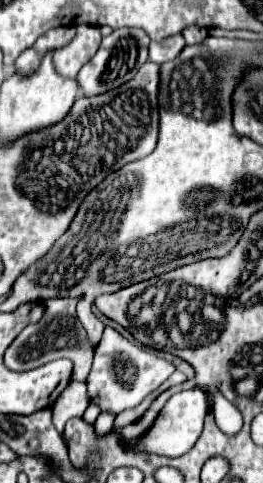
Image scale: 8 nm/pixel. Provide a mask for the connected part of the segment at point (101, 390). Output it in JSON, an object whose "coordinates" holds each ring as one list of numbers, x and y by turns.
{"coordinates":[[105,327,103,337,95,349,93,367,91,367,89,377,85,381,87,383,87,395,89,395,89,401,101,409,101,413,119,415,125,409,137,407,173,371,175,371,175,367,169,361,165,361,153,353,143,351,139,345,131,343,121,333,117,333,115,329]]}

